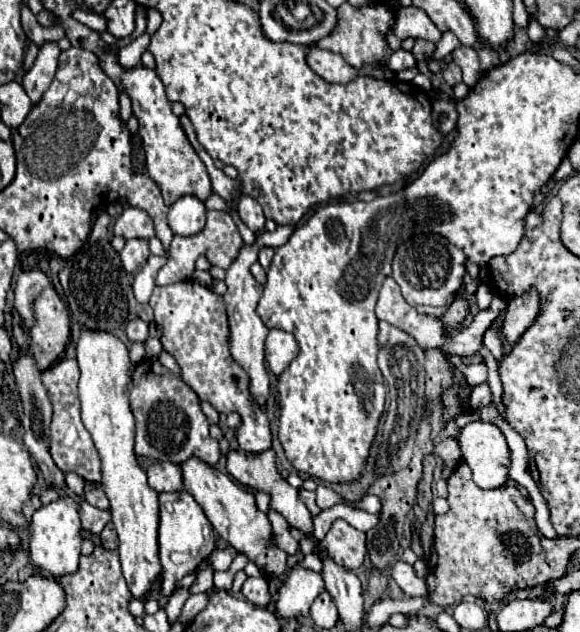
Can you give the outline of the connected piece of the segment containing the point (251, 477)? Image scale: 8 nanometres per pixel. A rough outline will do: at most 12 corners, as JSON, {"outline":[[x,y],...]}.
{"outline":[[230,450],[240,484],[270,496],[270,508],[312,536],[312,514],[276,468],[272,450]]}

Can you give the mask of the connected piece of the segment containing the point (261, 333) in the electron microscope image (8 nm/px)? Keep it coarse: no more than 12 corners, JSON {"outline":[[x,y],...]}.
{"outline":[[292,224],[258,234],[226,270],[230,352],[266,412],[268,328],[256,314],[262,286],[250,274],[262,246],[288,242]]}

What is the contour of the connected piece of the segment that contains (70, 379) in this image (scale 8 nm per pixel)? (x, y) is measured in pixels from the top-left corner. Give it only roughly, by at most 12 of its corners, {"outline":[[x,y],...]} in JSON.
{"outline":[[78,362],[46,372],[52,460],[102,482],[100,458],[80,418]]}

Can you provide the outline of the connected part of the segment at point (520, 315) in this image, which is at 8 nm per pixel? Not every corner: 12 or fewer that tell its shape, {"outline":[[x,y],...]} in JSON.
{"outline":[[536,288],[508,302],[504,338],[514,344],[528,330],[538,312]]}

